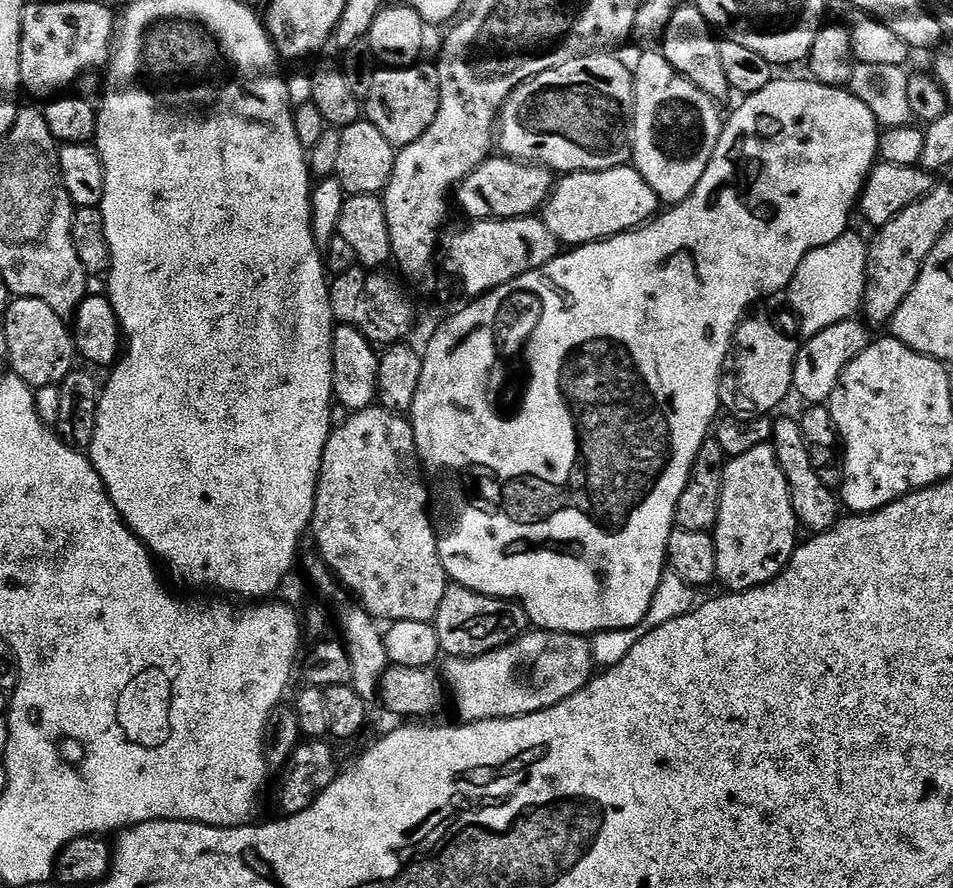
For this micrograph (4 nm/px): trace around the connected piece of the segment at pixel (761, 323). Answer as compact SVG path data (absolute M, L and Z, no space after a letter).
M741 320L728 347L728 357L720 372L720 402L723 411L740 418L766 416L789 395L793 395L792 379L796 365L797 341L779 332L768 320Z

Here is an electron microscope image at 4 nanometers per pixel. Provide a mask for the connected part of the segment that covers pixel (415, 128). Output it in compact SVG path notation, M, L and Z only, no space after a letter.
M417 62L410 68L381 67L374 74L370 94L366 98L366 119L399 150L418 142L440 109L440 70L435 63Z

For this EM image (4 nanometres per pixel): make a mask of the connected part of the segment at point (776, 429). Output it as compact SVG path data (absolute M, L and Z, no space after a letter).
M788 416L782 417L781 420L777 419L772 425L770 443L778 458L778 466L782 466L782 474L786 474L786 482L799 527L809 528L809 533L812 534L831 530L836 521L841 519L842 504L837 493L822 482L820 472L814 466L814 462L810 462L810 450L800 429L799 419L791 420Z

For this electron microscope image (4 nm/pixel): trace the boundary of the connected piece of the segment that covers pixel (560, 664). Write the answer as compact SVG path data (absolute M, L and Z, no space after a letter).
M528 630L493 652L443 662L442 679L464 722L509 720L511 716L541 712L578 694L594 676L589 637L565 632Z

